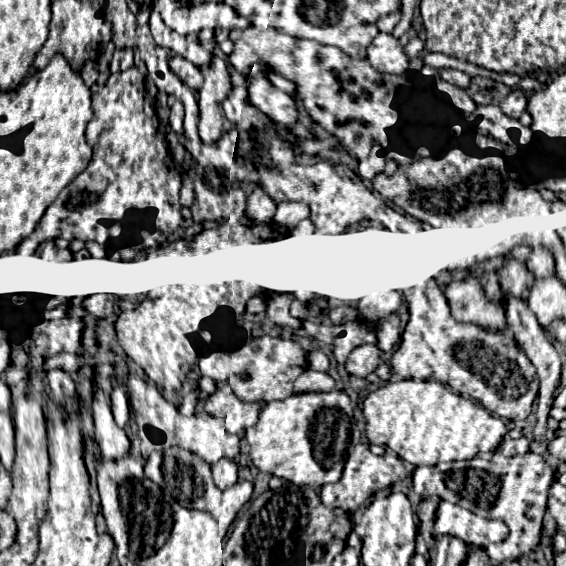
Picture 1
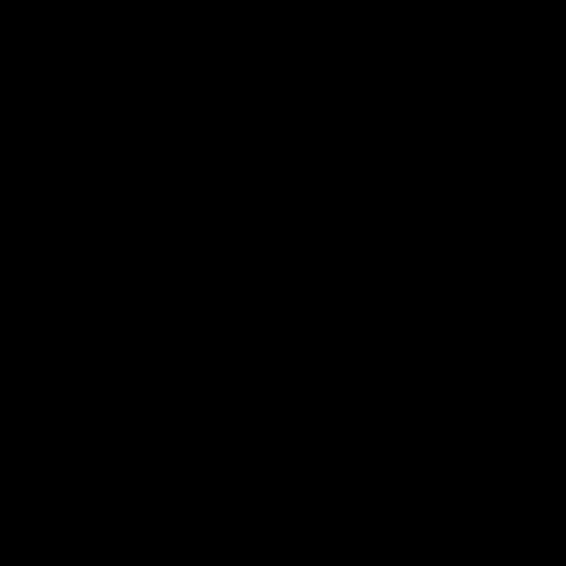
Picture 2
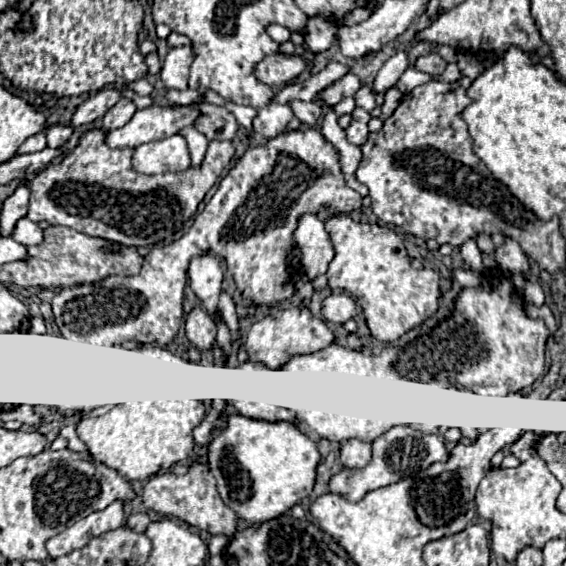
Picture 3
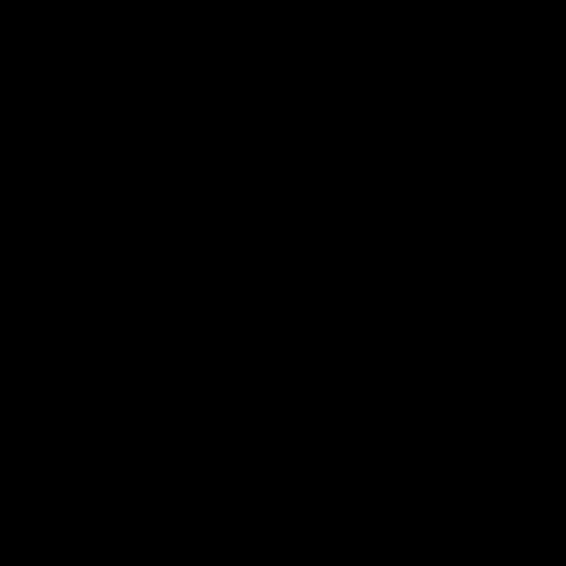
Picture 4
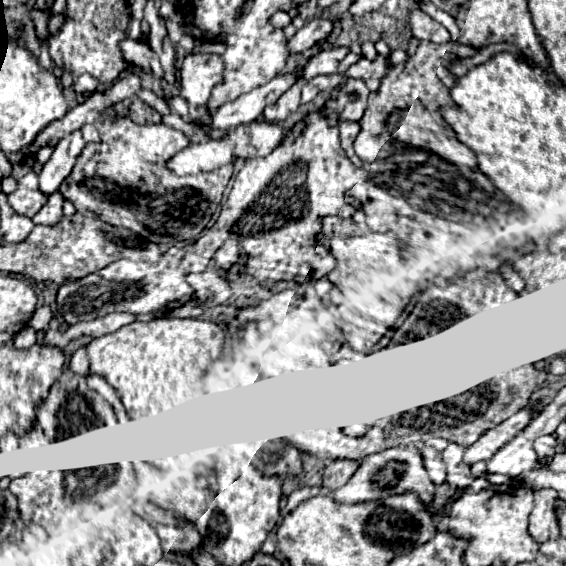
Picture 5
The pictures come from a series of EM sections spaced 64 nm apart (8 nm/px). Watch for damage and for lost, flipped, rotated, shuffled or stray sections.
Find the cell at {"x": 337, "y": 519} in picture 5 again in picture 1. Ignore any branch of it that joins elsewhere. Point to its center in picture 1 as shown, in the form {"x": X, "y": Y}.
{"x": 187, "y": 555}

